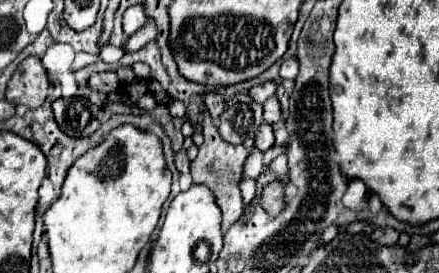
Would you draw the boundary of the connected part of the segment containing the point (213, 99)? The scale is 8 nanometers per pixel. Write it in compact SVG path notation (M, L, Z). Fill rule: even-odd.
M210 92L204 96L204 104L212 116L212 120L218 120L224 112L224 96L222 94L216 94L216 92Z

